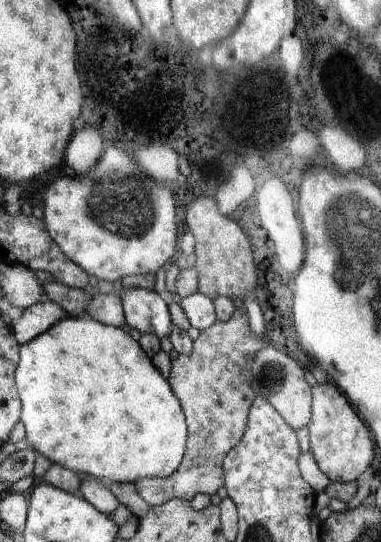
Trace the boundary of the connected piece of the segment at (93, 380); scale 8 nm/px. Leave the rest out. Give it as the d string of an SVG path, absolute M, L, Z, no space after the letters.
M89 316L64 318L55 323L48 331L22 344L22 369L18 369L18 389L22 400L22 423L25 425L28 445L38 454L47 457L52 463L74 470L76 473L88 473L99 480L110 479L113 482L134 483L140 477L167 478L181 464L187 444L187 423L178 398L174 395L170 384L154 367L150 357L146 355L138 343L124 333L122 328L107 326Z

